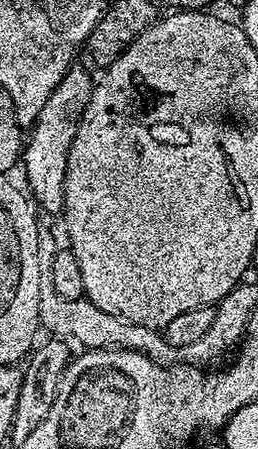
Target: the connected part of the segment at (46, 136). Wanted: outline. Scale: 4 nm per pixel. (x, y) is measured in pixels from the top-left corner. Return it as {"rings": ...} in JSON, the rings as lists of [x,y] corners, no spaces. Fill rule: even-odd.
{"rings":[[[78,67],[70,68],[58,83],[58,87],[50,91],[50,99],[46,99],[46,107],[42,107],[38,119],[31,129],[27,130],[26,140],[22,145],[22,169],[24,165],[24,177],[28,180],[27,192],[41,210],[49,209],[56,214],[63,210],[64,172],[70,155],[70,143],[74,143],[80,116],[90,99],[93,84],[94,77],[91,77],[86,70]]]}

